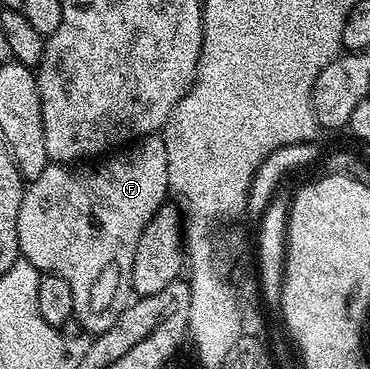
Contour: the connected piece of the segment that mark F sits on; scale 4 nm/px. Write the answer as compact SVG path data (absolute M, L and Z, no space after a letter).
M160 134L147 135L136 145L114 154L110 163L101 163L98 167L93 165L50 165L39 173L25 188L25 196L19 205L19 225L17 226L17 236L19 237L20 258L26 259L39 273L63 277L67 285L71 285L71 297L75 297L73 306L73 319L85 331L90 331L90 336L96 337L103 332L109 331L111 325L119 321L119 317L128 309L133 294L133 266L135 265L135 245L139 245L139 237L143 237L143 229L155 217L155 213L160 207L166 206L165 195L170 194L169 178L167 177L167 149L165 140Z

